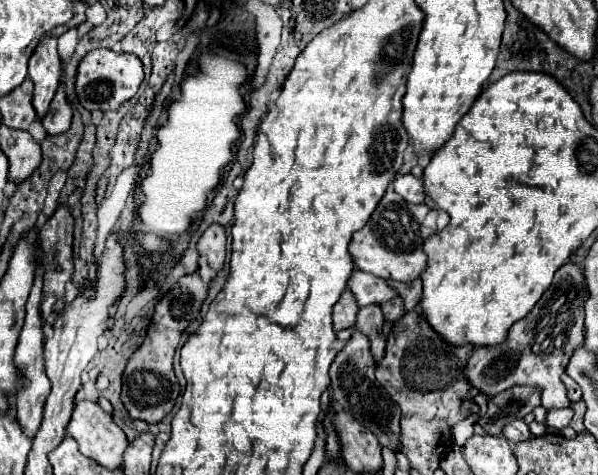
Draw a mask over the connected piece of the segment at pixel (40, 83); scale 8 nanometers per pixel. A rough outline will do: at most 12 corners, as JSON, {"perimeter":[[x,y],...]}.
{"perimeter":[[43,39],[31,59],[33,107],[41,119],[59,87],[57,39]]}

